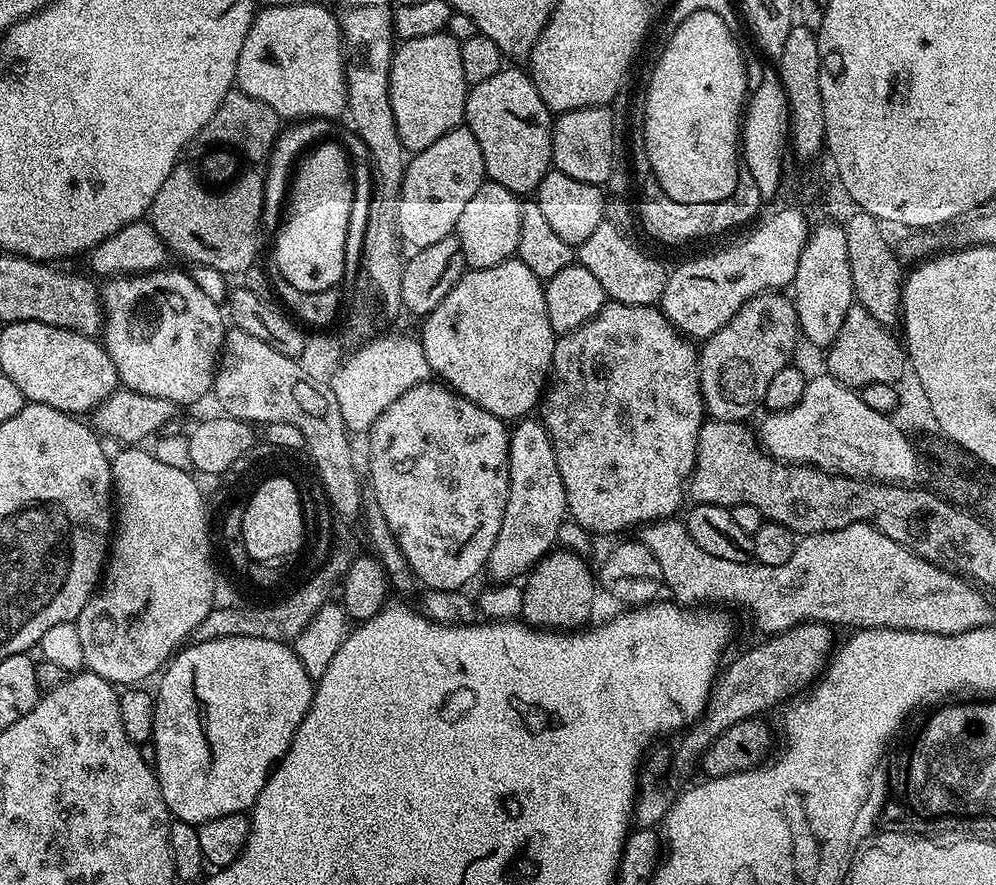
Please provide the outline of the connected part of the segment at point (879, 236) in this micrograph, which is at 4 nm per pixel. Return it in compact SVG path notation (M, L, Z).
M856 210L849 218L848 224L843 225L846 234L846 254L850 254L850 278L854 282L855 303L859 307L870 310L878 322L889 326L901 323L902 290L904 289L905 269L900 269L900 260L894 249L888 245L884 237L881 221L875 220L871 212Z

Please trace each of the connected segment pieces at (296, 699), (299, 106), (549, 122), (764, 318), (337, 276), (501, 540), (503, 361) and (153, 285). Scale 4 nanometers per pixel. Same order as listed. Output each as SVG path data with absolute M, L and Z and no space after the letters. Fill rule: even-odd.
M223 636L201 644L192 642L181 647L168 661L159 680L160 692L155 693L156 709L151 742L157 748L157 762L154 767L156 780L160 784L162 798L166 802L169 813L175 819L197 826L210 822L210 818L222 818L222 814L247 813L255 804L262 786L266 786L272 769L279 764L286 750L292 745L294 734L312 705L314 678L303 668L302 662L296 656L295 647L282 642L270 642L270 638L250 638L249 636Z
M305 2L302 6L274 6L273 8L261 7L256 13L254 22L246 34L246 42L242 42L242 54L238 54L236 63L235 87L244 92L250 98L258 98L258 102L266 102L270 110L274 110L284 122L295 122L297 120L336 120L345 115L348 107L348 77L346 75L346 49L344 38L340 30L340 21L337 13L320 4Z
M505 66L494 78L471 85L464 107L464 124L478 138L487 179L517 194L535 193L538 182L553 167L553 113L542 102L527 71Z
M783 291L763 292L747 300L742 310L722 330L703 341L699 349L700 393L705 413L714 420L747 421L747 416L763 405L774 374L789 367L800 339L795 303Z
M317 144L301 159L292 177L288 217L276 236L276 268L298 290L326 290L344 280L344 251L352 209L354 168L339 144Z
M521 419L511 429L508 442L508 501L506 502L506 514L502 514L502 530L498 530L498 539L494 542L494 550L490 550L490 558L486 569L486 576L492 579L489 581L500 586L527 577L528 573L535 568L536 563L557 547L562 522L569 519L566 486L562 486L562 474L558 472L558 458L554 454L552 439L544 423L539 419L532 419Z
M519 258L498 266L465 271L454 290L434 306L432 313L423 317L422 324L424 329L418 333L418 339L426 362L433 373L459 396L466 397L482 410L490 410L490 414L505 422L527 417L531 413L528 411L541 403L550 380L558 334L550 326L550 318L546 314L544 284Z
M142 272L139 274L117 274L107 281L108 284L102 288L102 307L104 310L104 326L102 329L102 343L110 354L114 366L120 375L120 383L131 392L138 394L150 394L150 398L166 398L178 406L184 404L196 404L204 395L211 393L216 379L216 369L218 367L218 357L224 347L224 333L226 331L226 316L222 311L221 305L210 302L202 290L193 282L191 275L185 272Z

